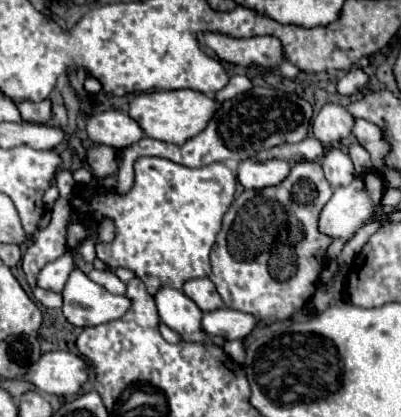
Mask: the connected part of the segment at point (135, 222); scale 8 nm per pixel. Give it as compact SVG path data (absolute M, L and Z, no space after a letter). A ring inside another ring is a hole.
M139 158L135 160L135 180L127 194L101 186L85 190L85 184L77 184L71 198L71 208L77 218L67 226L67 248L75 248L91 238L99 260L111 264L113 268L123 266L133 270L137 278L145 282L149 294L155 294L161 286L181 290L187 280L209 276L209 252L215 244L217 232L221 230L221 218L235 198L235 184L237 180L233 172L221 162L213 162L203 168L187 168L165 158ZM103 220L111 220L115 226L115 238L109 244L99 242L99 228Z

